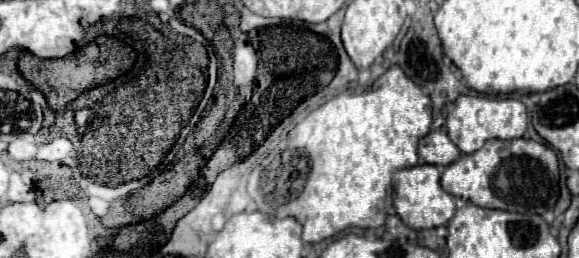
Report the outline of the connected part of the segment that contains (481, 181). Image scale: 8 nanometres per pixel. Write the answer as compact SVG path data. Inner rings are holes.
M489 140L473 154L463 154L441 174L441 188L461 200L481 208L513 210L523 214L543 214L559 198L559 160L557 154L533 140Z

